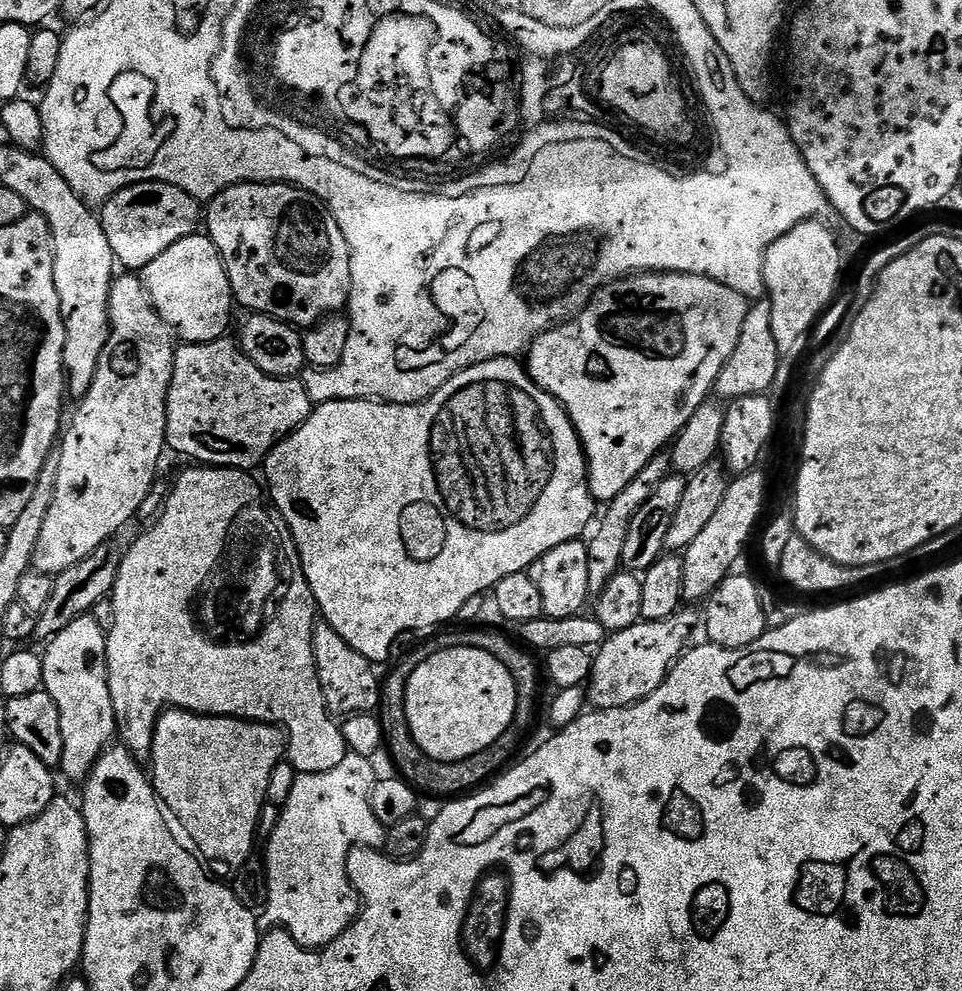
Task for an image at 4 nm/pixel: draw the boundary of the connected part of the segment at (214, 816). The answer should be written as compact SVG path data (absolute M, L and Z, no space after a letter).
M169 708L161 712L156 719L156 729L152 735L152 755L150 757L150 779L161 805L166 809L167 815L178 825L179 831L188 835L187 843L194 849L195 855L205 865L221 864L224 868L237 870L248 860L253 859L252 847L258 844L257 828L259 826L260 811L268 800L267 786L270 785L270 774L286 756L286 736L275 724L266 724L254 720L238 720L235 716L201 716L199 712L185 712L183 708Z

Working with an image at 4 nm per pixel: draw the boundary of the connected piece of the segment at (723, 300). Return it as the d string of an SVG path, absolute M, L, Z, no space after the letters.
M641 272L599 288L596 297L576 315L575 320L569 320L567 324L557 324L550 331L542 332L534 341L526 353L528 374L538 387L546 390L564 407L564 412L570 418L580 445L584 448L584 459L588 462L588 489L593 500L607 502L618 498L618 494L622 494L622 490L643 473L640 471L655 458L656 451L663 444L671 445L700 405L709 399L710 393L716 387L718 374L726 366L730 354L734 354L734 346L738 346L742 322L746 322L749 307L749 300L738 294L738 290L730 290L730 286L711 280L709 276L695 276L689 272Z

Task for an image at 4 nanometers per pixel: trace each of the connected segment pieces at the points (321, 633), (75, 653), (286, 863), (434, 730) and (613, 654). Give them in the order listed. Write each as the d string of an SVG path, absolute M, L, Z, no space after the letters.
M320 622L312 631L312 649L318 670L318 682L329 712L336 718L347 718L361 714L372 714L380 706L381 673L376 673L377 665L358 654L334 626Z
M89 614L74 618L66 630L47 641L45 648L48 649L42 652L43 691L54 698L54 706L58 706L62 718L64 745L59 771L77 782L87 780L96 759L117 735L114 702L108 685L108 638L105 625L100 625L94 617Z
M349 752L338 766L334 766L334 770L297 775L290 796L280 809L277 826L266 841L268 900L262 907L262 920L265 925L269 924L269 929L289 932L293 942L301 948L319 950L334 942L360 915L362 901L348 877L348 856L354 848L383 849L386 831L386 825L378 822L372 805L372 788L378 779L372 763L367 756Z
M442 648L410 674L406 718L412 740L430 758L453 764L485 752L513 727L516 718L514 678L494 654L481 648Z
M687 610L674 613L665 620L646 620L621 632L611 633L599 648L595 649L592 674L586 685L586 700L593 709L631 708L639 700L645 700L672 671L673 664L689 647L688 639L698 628L698 616Z

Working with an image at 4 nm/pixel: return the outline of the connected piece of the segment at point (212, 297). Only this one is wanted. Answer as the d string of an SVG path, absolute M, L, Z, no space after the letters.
M207 234L187 236L174 242L170 250L158 254L154 262L143 268L142 279L152 299L152 309L183 343L205 344L225 339L227 332L224 331L232 320L234 297L220 251Z

